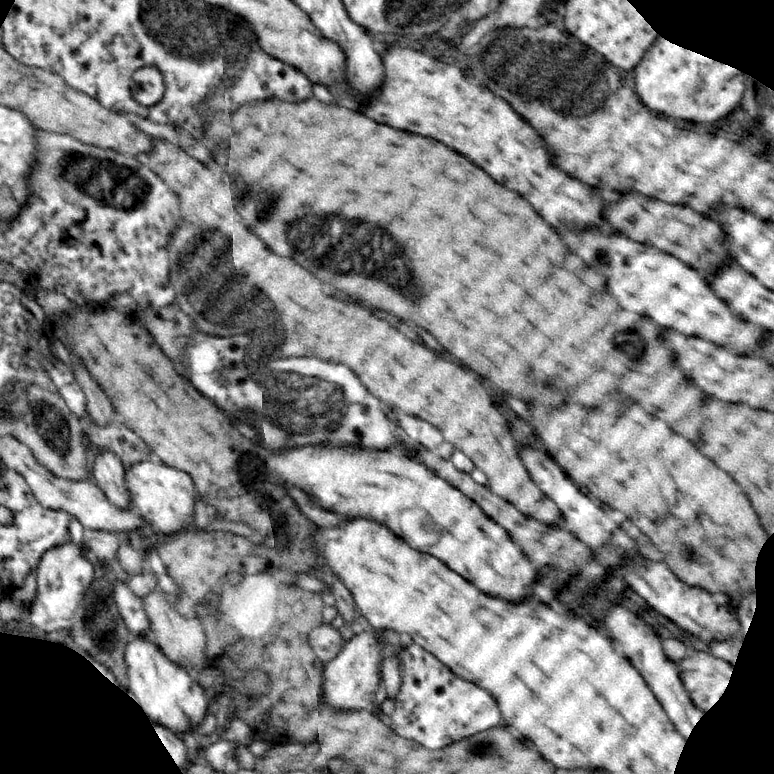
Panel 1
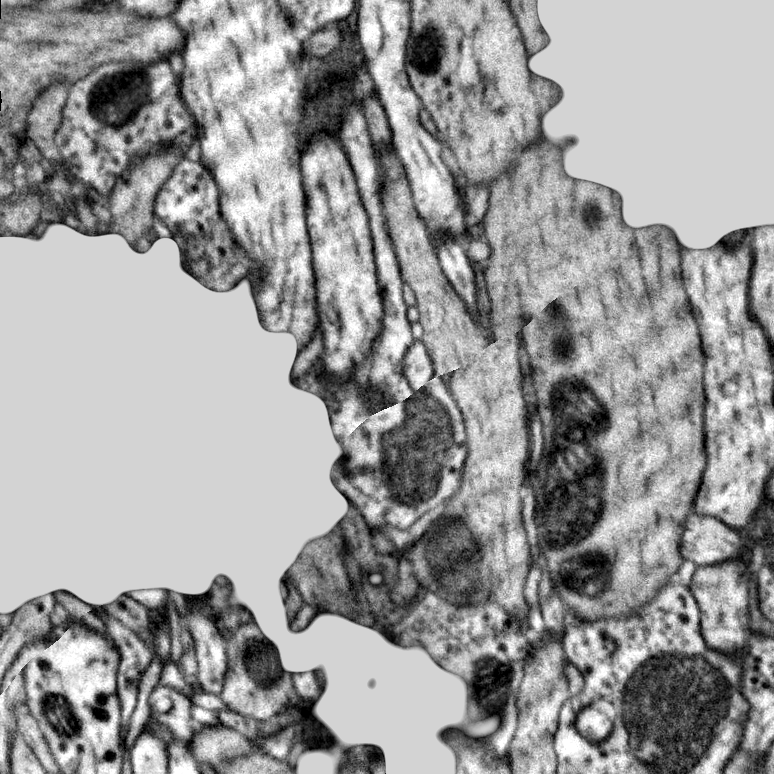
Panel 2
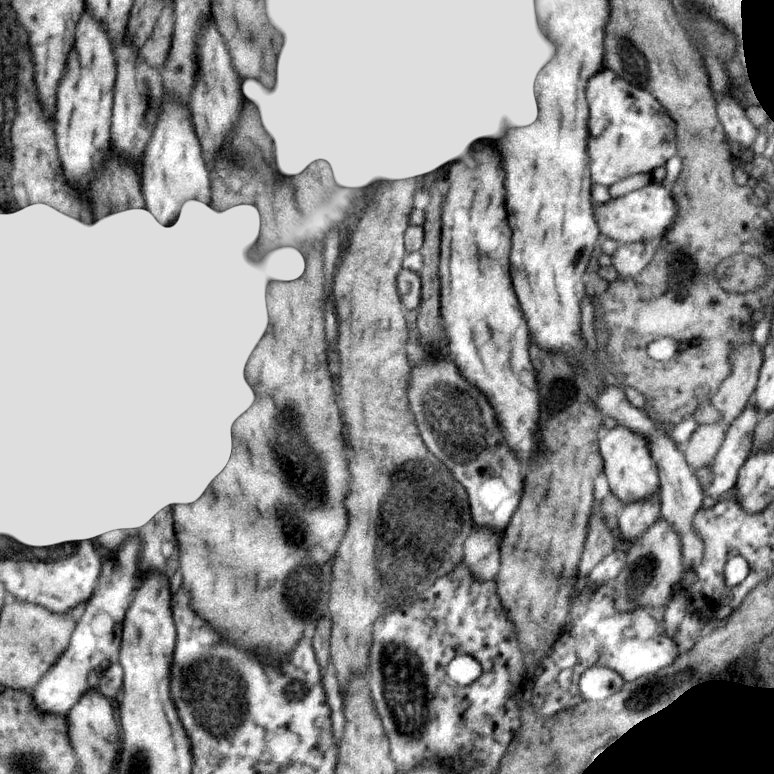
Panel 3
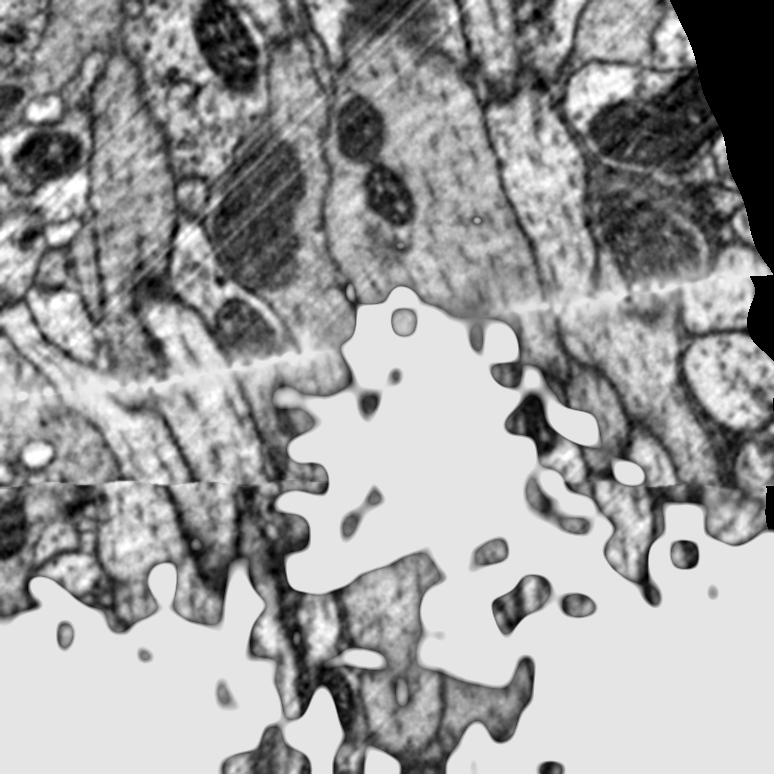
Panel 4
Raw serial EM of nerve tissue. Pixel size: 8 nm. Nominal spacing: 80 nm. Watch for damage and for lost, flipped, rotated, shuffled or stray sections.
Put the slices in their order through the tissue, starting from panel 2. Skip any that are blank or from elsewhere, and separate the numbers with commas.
2, 1, 3, 4

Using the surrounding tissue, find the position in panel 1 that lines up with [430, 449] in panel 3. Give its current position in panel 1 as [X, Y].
[280, 364]

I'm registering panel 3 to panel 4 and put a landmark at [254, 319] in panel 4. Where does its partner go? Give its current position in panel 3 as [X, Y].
[447, 435]

